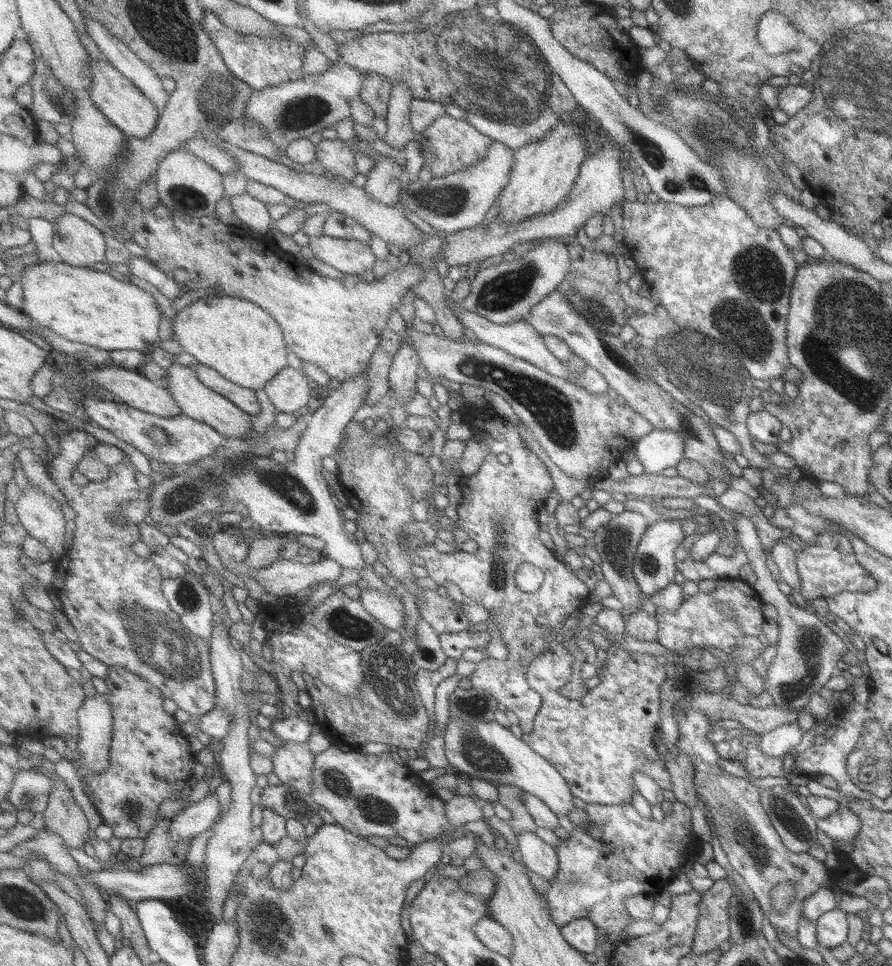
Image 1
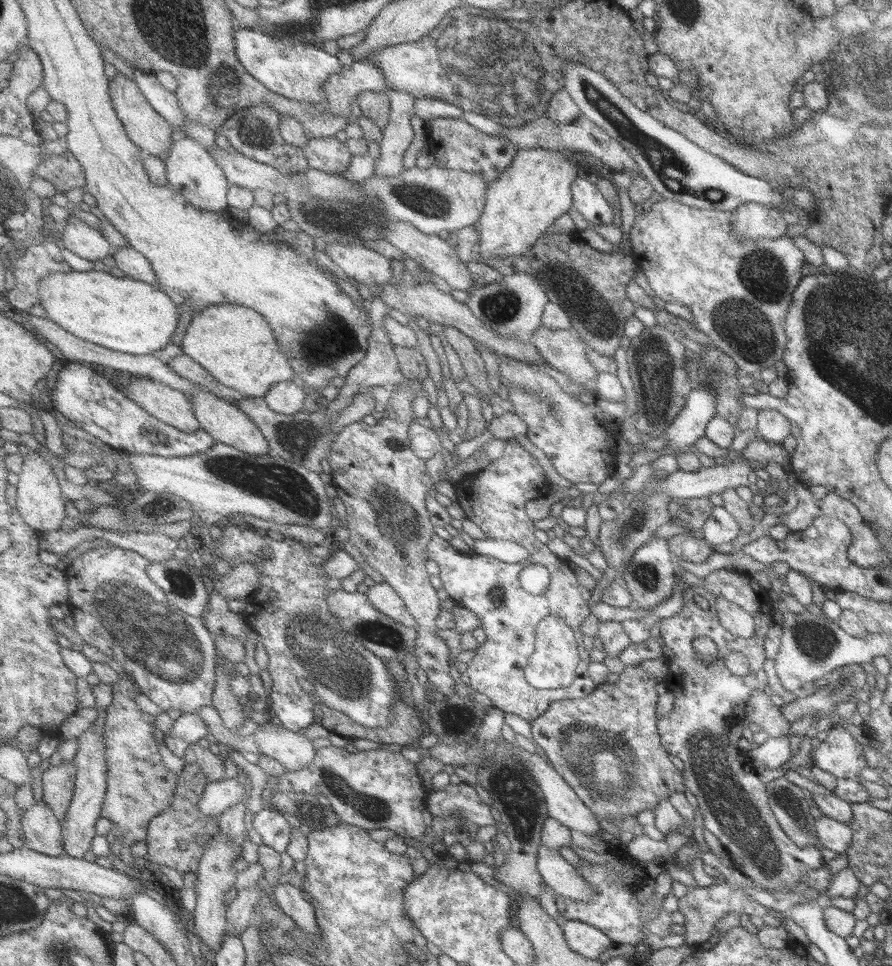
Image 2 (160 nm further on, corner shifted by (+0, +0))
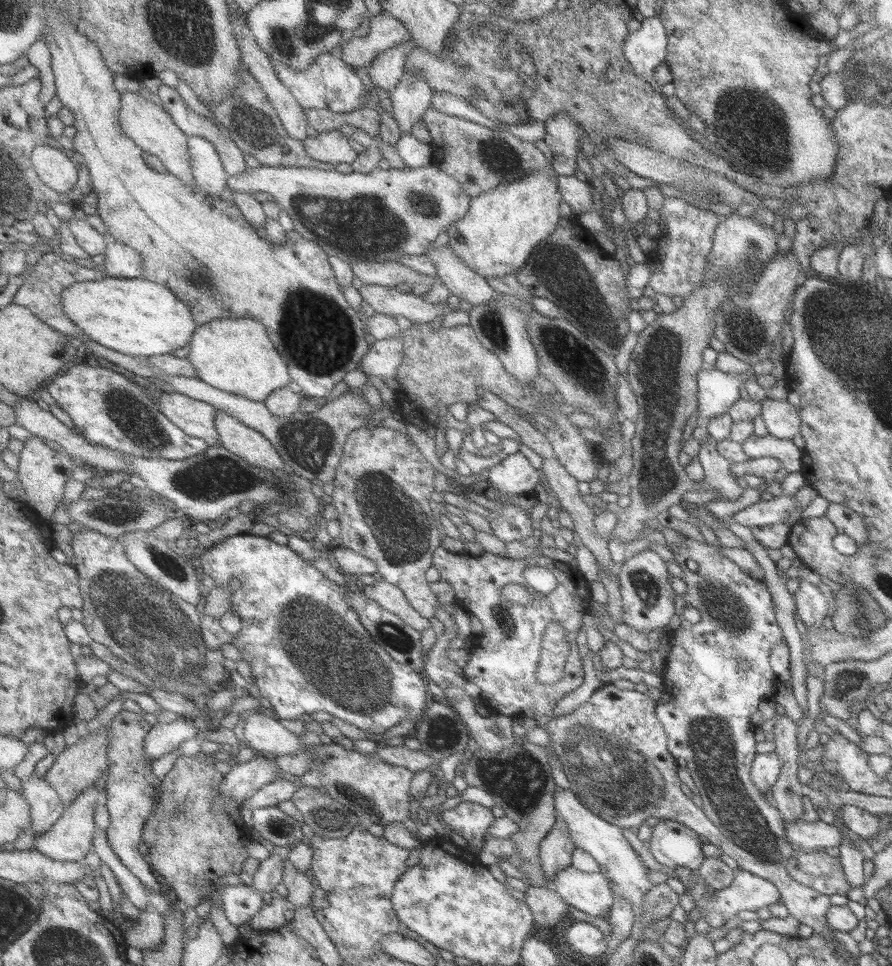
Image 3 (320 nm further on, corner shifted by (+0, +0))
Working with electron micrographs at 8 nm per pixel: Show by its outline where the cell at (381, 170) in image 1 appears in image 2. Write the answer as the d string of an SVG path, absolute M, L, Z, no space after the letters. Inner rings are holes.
M395 89L386 91L391 104L390 122L383 129L380 143L381 155L375 164L377 178L395 178L403 174L405 152L413 143L413 126L411 120L415 116L415 97Z

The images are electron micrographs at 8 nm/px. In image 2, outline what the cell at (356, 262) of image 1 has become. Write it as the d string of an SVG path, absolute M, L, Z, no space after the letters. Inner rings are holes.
M326 245L326 254L340 268L340 274L352 278L357 283L387 285L393 278L391 260L359 245Z

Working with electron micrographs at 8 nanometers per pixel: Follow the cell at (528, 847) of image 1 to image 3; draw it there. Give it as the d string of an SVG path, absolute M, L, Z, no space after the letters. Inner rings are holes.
M572 866L564 868L550 888L577 910L595 918L610 918L615 896L611 883L600 870L589 873Z

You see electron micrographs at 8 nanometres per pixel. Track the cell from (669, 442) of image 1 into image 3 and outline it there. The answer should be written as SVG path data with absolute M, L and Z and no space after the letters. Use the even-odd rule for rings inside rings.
M714 368L712 370L699 372L697 377L698 409L696 411L699 414L697 420L699 424L705 424L710 418L726 413L729 406L733 405L739 398L743 398L741 391L743 384L748 380L754 379L755 376L752 378L751 375L744 374L730 375Z

